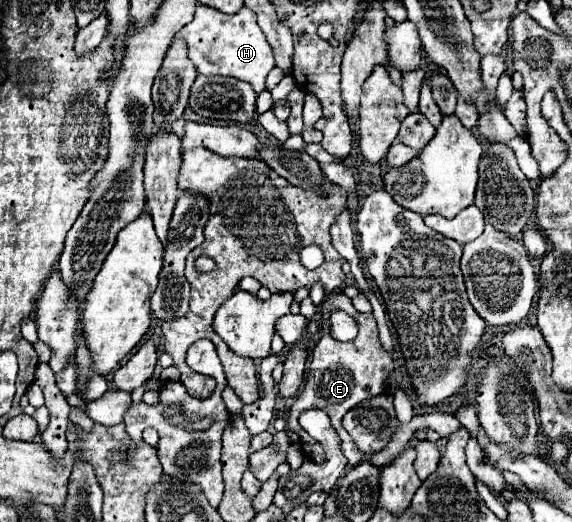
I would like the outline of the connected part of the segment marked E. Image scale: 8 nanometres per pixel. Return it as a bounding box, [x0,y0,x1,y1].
[300,293,392,467]

